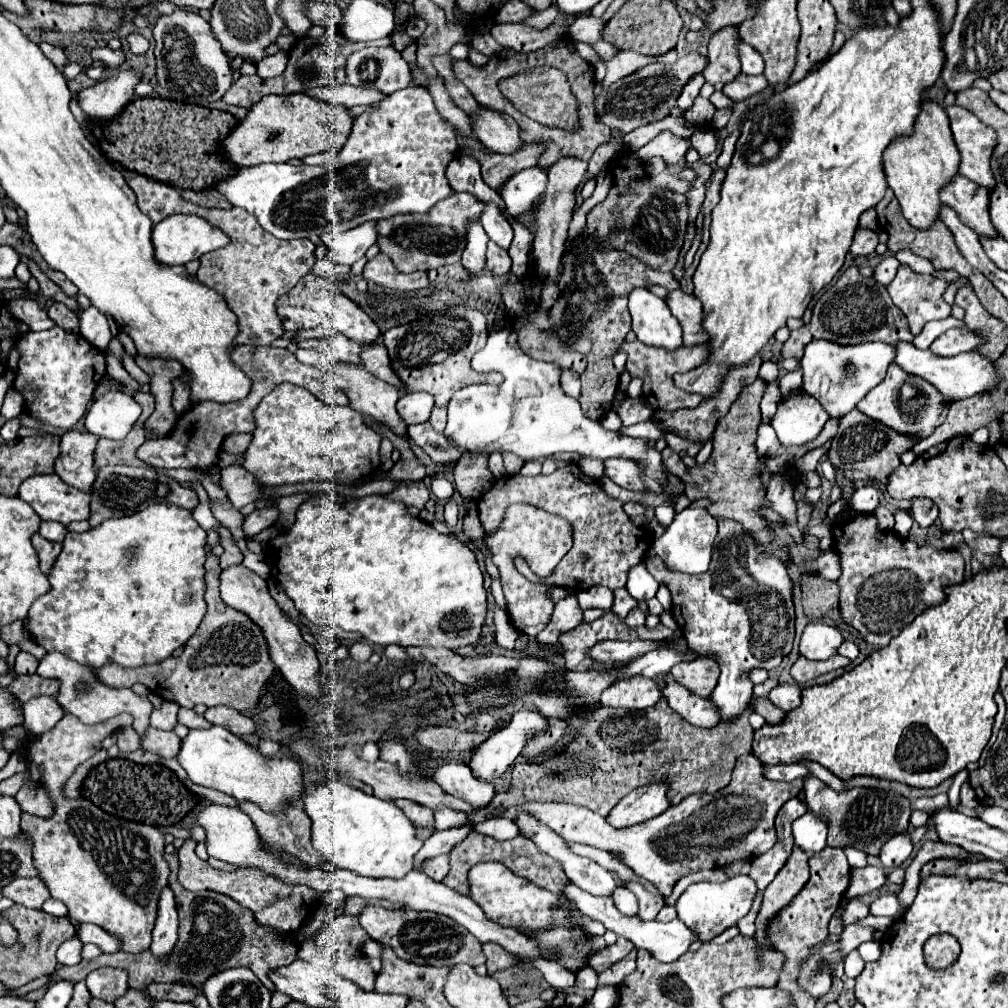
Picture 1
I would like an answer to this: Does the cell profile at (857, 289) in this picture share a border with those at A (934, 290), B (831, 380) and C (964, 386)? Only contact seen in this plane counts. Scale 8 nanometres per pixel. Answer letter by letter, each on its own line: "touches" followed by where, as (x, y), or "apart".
A: touches (901, 311)
B: touches (843, 344)
C: touches (903, 341)

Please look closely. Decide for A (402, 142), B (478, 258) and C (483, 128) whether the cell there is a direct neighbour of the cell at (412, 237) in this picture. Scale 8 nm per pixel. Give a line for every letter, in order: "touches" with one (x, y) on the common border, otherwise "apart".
A: touches (417, 212)
B: touches (465, 238)
C: apart

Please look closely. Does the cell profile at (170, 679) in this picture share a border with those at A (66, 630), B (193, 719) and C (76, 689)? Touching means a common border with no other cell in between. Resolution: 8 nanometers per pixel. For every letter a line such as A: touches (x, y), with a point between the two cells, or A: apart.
A: touches (204, 595)
B: touches (186, 707)
C: touches (108, 685)

